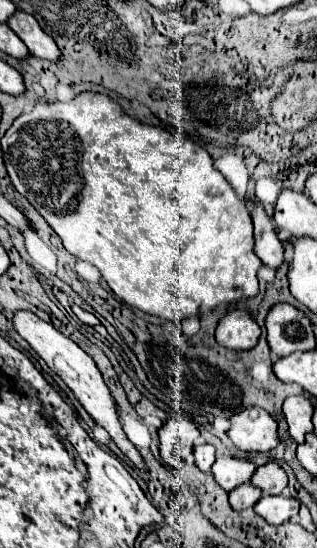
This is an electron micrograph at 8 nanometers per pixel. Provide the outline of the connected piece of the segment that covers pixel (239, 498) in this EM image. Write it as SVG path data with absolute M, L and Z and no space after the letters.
M250 482L240 484L238 488L234 488L234 492L230 492L230 506L240 512L246 508L252 508L260 496L262 496L262 492L258 488L254 488Z

